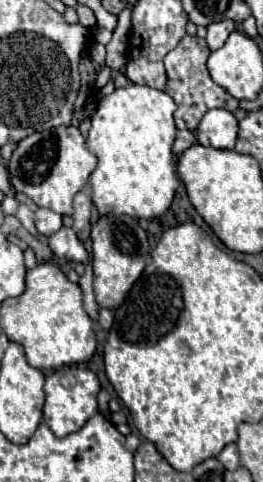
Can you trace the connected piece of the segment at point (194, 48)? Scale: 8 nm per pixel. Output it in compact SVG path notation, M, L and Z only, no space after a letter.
M185 36L179 42L179 46L165 56L165 70L167 70L165 92L177 104L177 110L175 110L175 126L177 128L187 128L187 130L195 132L199 120L203 118L203 114L207 110L225 108L229 112L235 112L239 108L239 102L233 100L233 96L229 96L229 92L225 92L225 88L221 88L219 84L215 84L211 80L209 70L207 70L209 54L211 54L211 50L207 48L207 44L203 40L199 40L197 36Z

